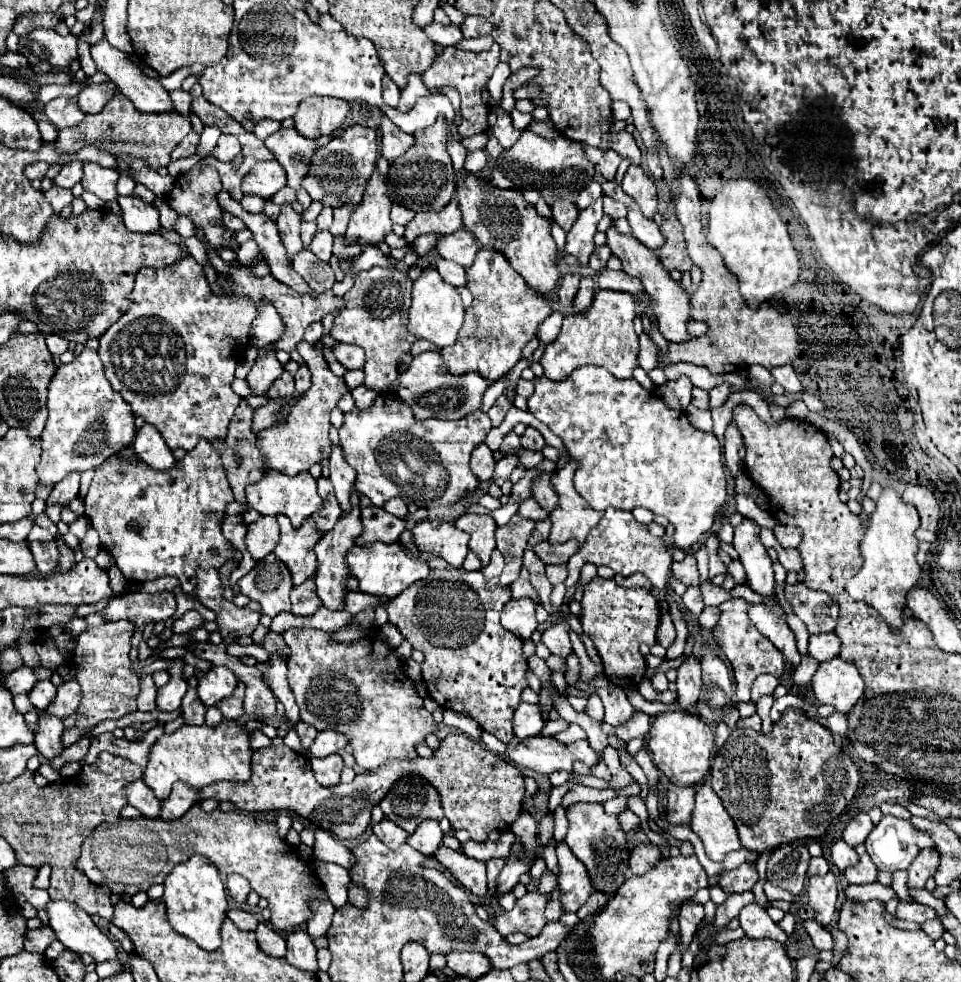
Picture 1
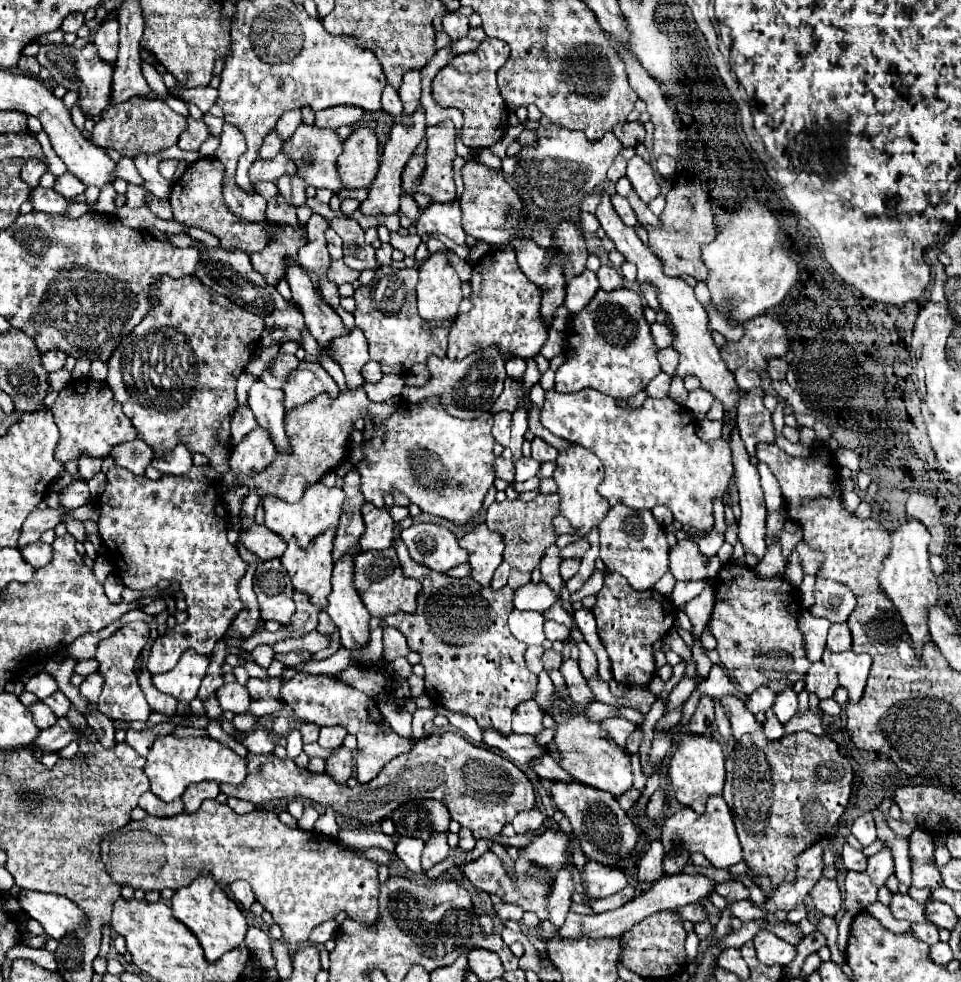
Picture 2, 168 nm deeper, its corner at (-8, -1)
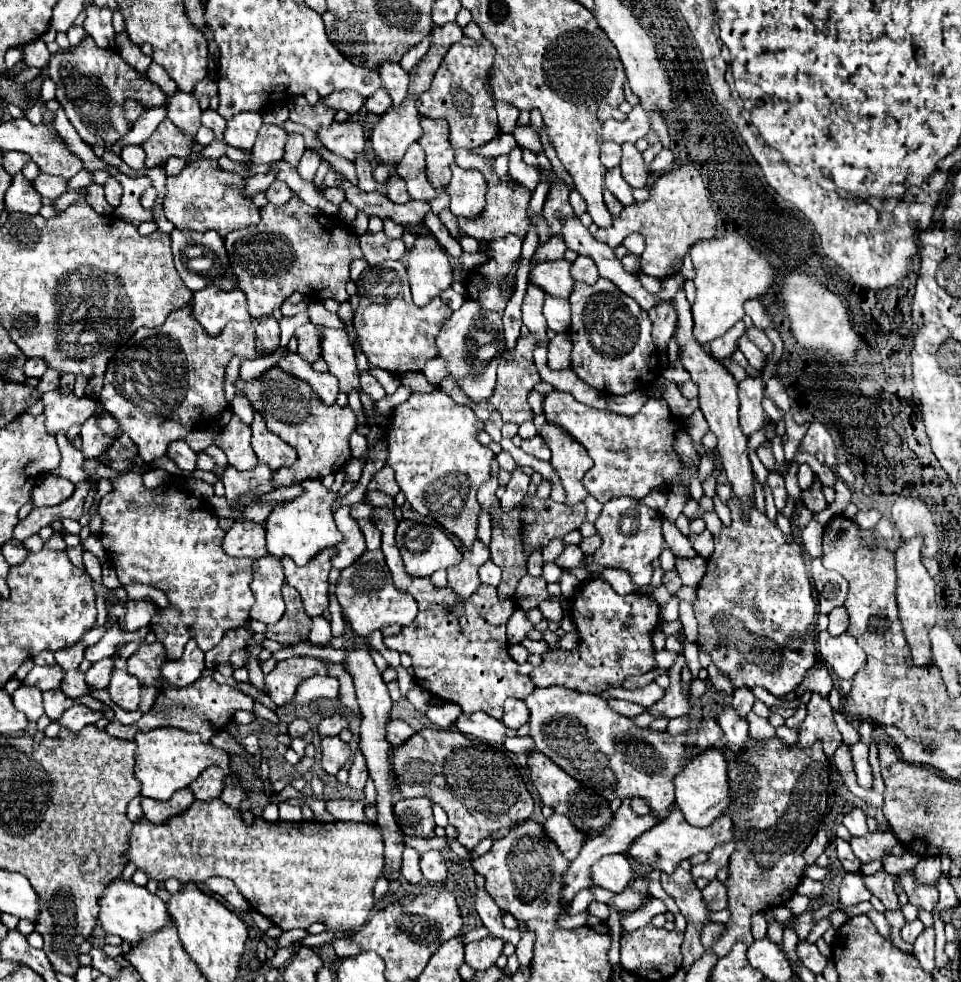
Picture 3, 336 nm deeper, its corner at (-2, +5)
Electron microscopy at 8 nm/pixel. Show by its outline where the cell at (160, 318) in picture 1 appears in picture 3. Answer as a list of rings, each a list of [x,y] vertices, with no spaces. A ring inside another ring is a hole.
[[[184,306],[172,312],[162,326],[140,328],[114,354],[104,374],[100,404],[118,418],[122,432],[132,438],[146,464],[162,458],[170,442],[206,426],[228,406],[224,398],[224,370],[234,356],[258,358],[250,320],[228,322],[222,334],[212,338],[190,316],[190,306]]]

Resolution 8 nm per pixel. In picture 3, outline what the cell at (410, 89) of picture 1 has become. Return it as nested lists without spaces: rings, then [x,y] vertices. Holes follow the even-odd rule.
[[[382,62],[382,66],[378,66],[378,74],[382,78],[384,90],[392,98],[392,104],[394,106],[400,106],[402,100],[406,98],[408,84],[410,84],[408,72],[402,70],[400,64],[396,64],[396,62]]]

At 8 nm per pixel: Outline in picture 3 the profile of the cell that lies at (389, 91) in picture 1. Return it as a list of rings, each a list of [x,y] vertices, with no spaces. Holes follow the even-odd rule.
[[[378,90],[378,92],[374,92],[370,98],[366,98],[366,104],[364,104],[370,112],[374,112],[374,114],[384,114],[390,106],[392,106],[392,102],[390,102],[390,96],[386,94],[386,90]]]

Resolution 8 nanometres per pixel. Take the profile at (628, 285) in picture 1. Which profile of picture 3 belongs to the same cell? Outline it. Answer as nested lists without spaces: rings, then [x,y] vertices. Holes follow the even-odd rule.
[[[578,256],[570,268],[570,276],[574,282],[586,282],[586,284],[594,284],[598,280],[598,268],[596,264],[586,258],[586,256]]]

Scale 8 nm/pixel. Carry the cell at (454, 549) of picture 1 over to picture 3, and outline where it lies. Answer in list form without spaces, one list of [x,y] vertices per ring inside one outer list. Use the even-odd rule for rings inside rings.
[[[400,520],[396,530],[396,546],[402,554],[406,574],[412,578],[432,576],[440,568],[460,562],[462,554],[438,526],[422,526]]]

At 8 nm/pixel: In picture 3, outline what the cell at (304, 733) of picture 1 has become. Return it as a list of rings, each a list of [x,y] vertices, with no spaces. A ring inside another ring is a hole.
[[[296,718],[296,720],[292,720],[290,726],[288,726],[290,738],[302,738],[308,730],[310,730],[310,724],[308,724],[308,720],[304,720],[304,718]]]

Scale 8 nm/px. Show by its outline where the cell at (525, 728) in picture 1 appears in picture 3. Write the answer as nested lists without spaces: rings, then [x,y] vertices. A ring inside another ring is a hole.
[[[508,698],[504,702],[504,726],[518,730],[528,722],[528,708],[518,698]]]

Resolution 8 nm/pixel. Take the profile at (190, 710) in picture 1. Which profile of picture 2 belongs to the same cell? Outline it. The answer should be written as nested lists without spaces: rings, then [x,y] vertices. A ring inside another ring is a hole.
[[[206,674],[204,680],[202,680],[202,686],[200,686],[200,692],[198,692],[198,698],[202,702],[206,702],[210,696],[214,696],[214,692],[222,686],[222,678],[220,676],[214,676],[214,674]]]

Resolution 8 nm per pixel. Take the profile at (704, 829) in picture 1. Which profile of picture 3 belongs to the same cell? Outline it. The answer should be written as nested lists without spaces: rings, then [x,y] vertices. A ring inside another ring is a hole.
[[[674,808],[666,818],[662,818],[654,828],[650,828],[646,834],[638,836],[634,844],[628,850],[628,856],[632,856],[638,864],[648,866],[650,870],[672,874],[676,866],[682,860],[688,860],[692,854],[698,852],[710,852],[716,844],[726,844],[732,840],[732,820],[728,816],[720,816],[714,824],[706,828],[694,828],[684,820],[684,814]]]

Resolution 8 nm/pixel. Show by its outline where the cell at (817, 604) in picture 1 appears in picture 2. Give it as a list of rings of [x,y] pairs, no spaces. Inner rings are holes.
[[[816,578],[814,600],[810,614],[814,618],[826,618],[832,624],[846,622],[856,608],[856,598],[848,586],[824,578]]]

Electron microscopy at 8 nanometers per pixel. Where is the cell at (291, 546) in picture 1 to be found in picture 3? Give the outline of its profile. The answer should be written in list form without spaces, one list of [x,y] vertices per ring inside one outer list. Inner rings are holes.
[[[336,548],[324,550],[310,564],[302,568],[288,558],[282,560],[286,584],[300,592],[306,614],[310,618],[322,616],[324,610],[328,608],[328,572],[332,568],[330,560],[334,558],[334,554],[336,554]]]

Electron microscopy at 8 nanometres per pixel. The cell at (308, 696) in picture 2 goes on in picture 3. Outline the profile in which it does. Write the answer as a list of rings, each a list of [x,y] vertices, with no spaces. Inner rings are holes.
[[[356,752],[354,762],[352,762],[352,766],[350,766],[348,786],[350,786],[350,788],[354,788],[354,790],[364,790],[366,780],[368,780],[368,770],[366,770],[364,756],[362,756],[362,752]]]

